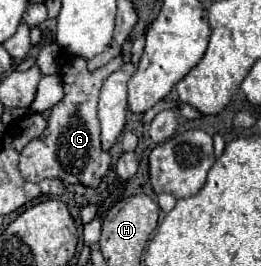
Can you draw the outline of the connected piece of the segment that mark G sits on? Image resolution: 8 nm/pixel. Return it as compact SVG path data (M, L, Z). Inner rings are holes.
M63 50L59 52L61 58L61 68L59 76L63 80L63 90L65 96L59 104L51 108L51 114L47 118L47 128L45 132L31 140L19 160L19 168L25 180L39 182L41 180L41 168L57 168L57 178L65 184L89 184L89 186L99 186L101 178L109 172L111 166L111 156L107 150L101 148L101 128L99 128L99 118L97 118L97 100L99 100L99 90L103 80L119 70L123 66L123 56L115 56L109 64L89 70L87 60L81 56L69 56Z

